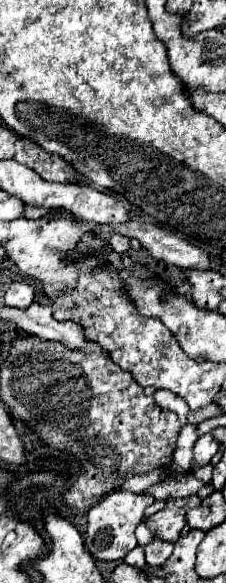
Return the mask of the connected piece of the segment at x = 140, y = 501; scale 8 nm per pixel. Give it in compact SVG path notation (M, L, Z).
M116 489L112 493L108 493L98 505L88 509L88 525L86 525L84 545L94 555L94 559L102 559L102 561L124 559L126 553L138 545L136 537L134 537L134 529L144 519L144 509L152 503L154 503L152 495Z

